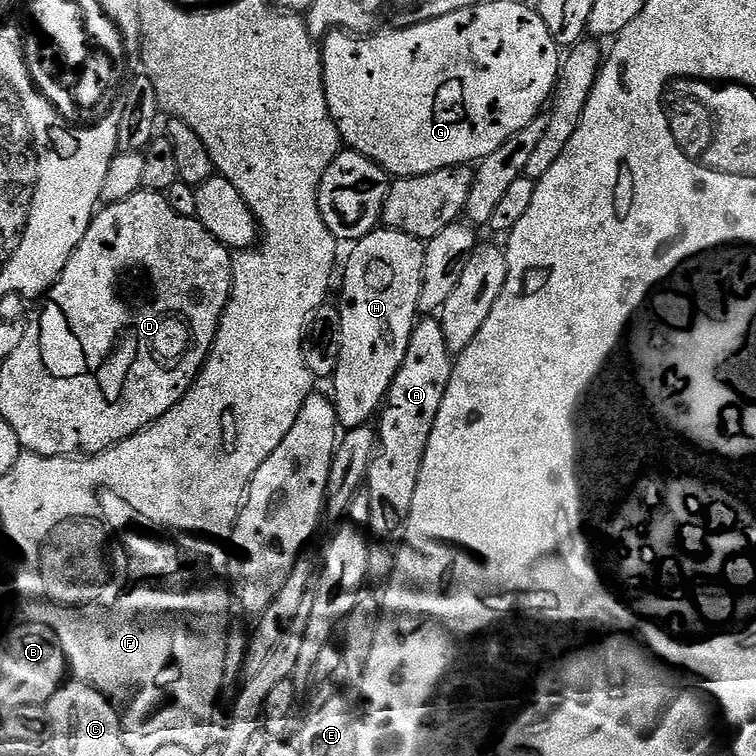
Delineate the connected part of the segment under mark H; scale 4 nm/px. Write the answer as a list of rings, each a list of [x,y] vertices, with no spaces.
[[[383,226],[377,227],[376,231],[366,234],[362,239],[355,241],[351,245],[352,253],[348,256],[348,261],[343,261],[342,272],[344,268],[344,289],[340,292],[340,300],[338,299],[338,307],[340,309],[340,317],[342,318],[342,354],[338,354],[338,366],[336,373],[330,378],[332,384],[332,392],[330,391],[330,399],[336,406],[336,418],[341,429],[360,428],[369,423],[368,420],[379,413],[384,399],[388,397],[390,386],[394,382],[394,374],[398,374],[398,370],[402,366],[402,362],[406,358],[406,346],[410,346],[410,338],[412,332],[418,323],[418,294],[422,290],[422,266],[424,265],[424,244],[416,240],[410,234],[399,232],[393,228]]]

